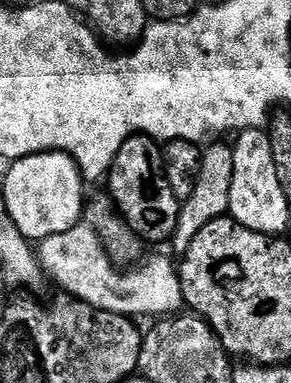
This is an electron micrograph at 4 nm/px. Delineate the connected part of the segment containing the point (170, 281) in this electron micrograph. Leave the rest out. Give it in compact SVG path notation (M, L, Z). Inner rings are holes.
M86 223L74 225L69 231L61 231L61 235L49 235L37 245L37 260L42 272L46 276L48 273L63 288L60 290L64 294L89 303L98 309L120 313L122 317L132 319L140 319L139 317L159 319L164 315L178 314L184 308L181 279L176 262L174 260L171 262L167 257L150 257L148 256L138 267L131 267L124 271L111 260L99 236Z

